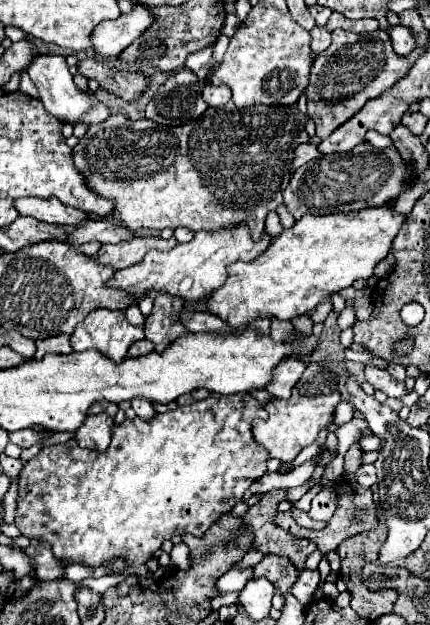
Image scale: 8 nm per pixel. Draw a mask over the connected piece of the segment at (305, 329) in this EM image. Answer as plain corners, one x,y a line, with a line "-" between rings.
302,315
295,318
299,318
299,319
294,319
294,318
292,319
292,323
296,328
296,330
298,330
305,336
311,335
313,322
309,319
310,317
307,315

